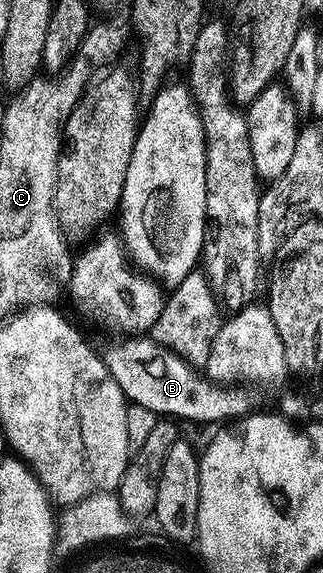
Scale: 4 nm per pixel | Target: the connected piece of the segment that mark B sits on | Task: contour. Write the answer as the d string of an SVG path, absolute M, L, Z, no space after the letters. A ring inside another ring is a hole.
M127 336L116 342L119 342L116 346L102 351L101 357L132 406L147 408L157 416L180 423L230 424L258 411L255 410L259 406L259 394L255 391L258 389L250 385L212 382L185 359L178 358L164 346L158 346L147 336Z

